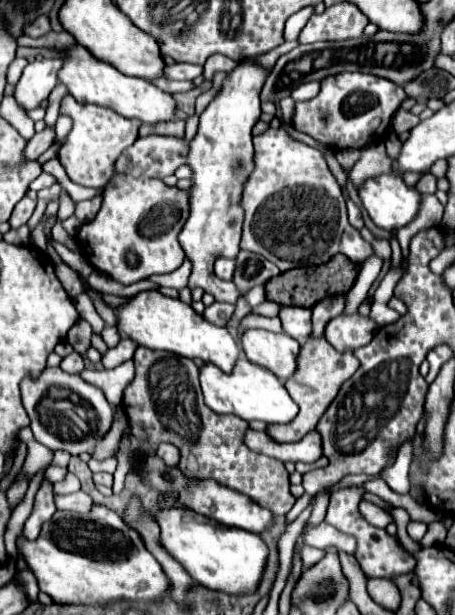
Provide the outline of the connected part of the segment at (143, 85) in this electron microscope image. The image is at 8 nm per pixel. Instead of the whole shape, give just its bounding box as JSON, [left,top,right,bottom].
[59,44,175,124]

